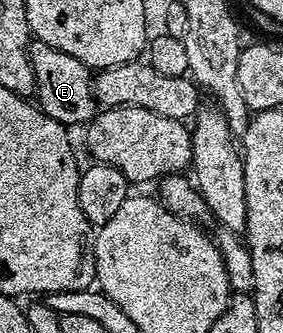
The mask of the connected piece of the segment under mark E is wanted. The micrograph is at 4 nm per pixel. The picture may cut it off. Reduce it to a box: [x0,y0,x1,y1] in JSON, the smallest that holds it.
[30,39,96,127]

